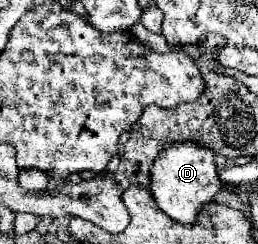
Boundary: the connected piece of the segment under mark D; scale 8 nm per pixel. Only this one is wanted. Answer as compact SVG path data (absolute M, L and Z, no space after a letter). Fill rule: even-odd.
M182 140L180 144L166 144L156 156L150 172L150 190L156 198L162 212L166 212L176 222L190 224L196 220L198 210L214 200L216 192L222 190L226 184L220 182L216 172L216 162L212 150L196 144L196 140Z

